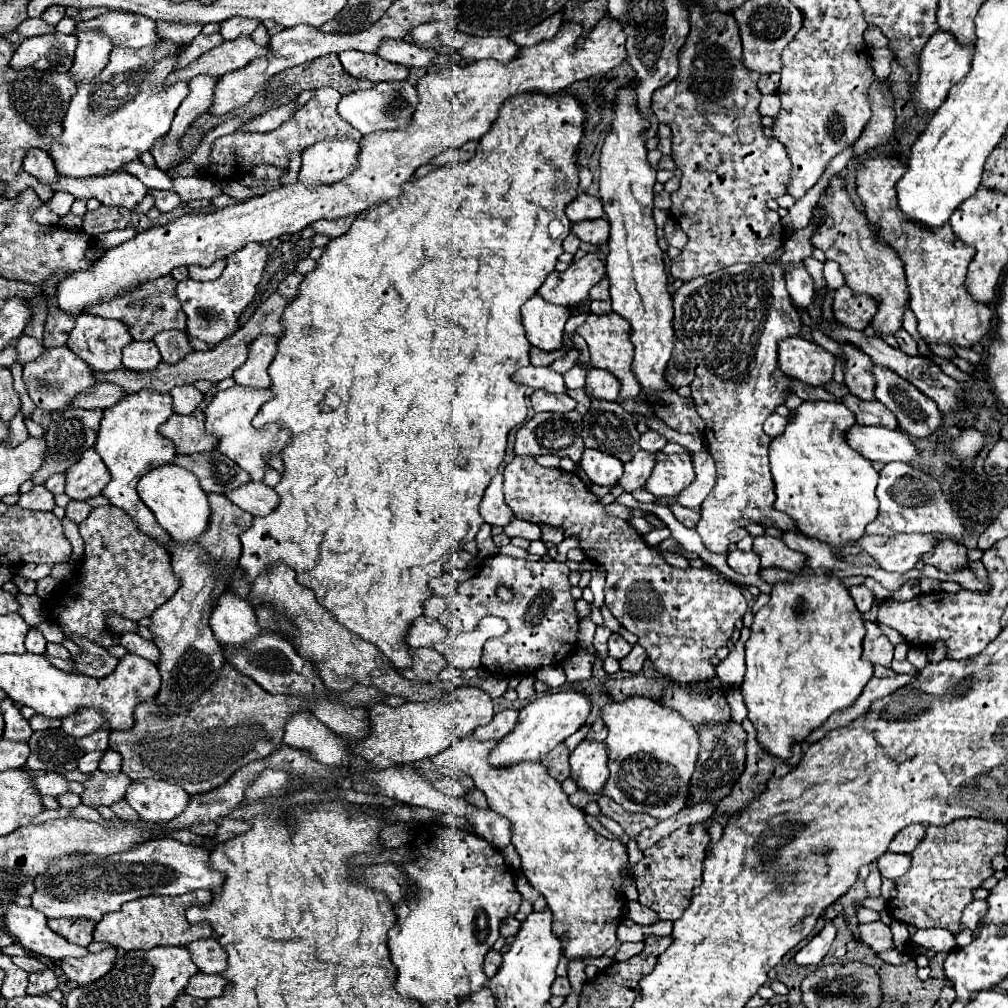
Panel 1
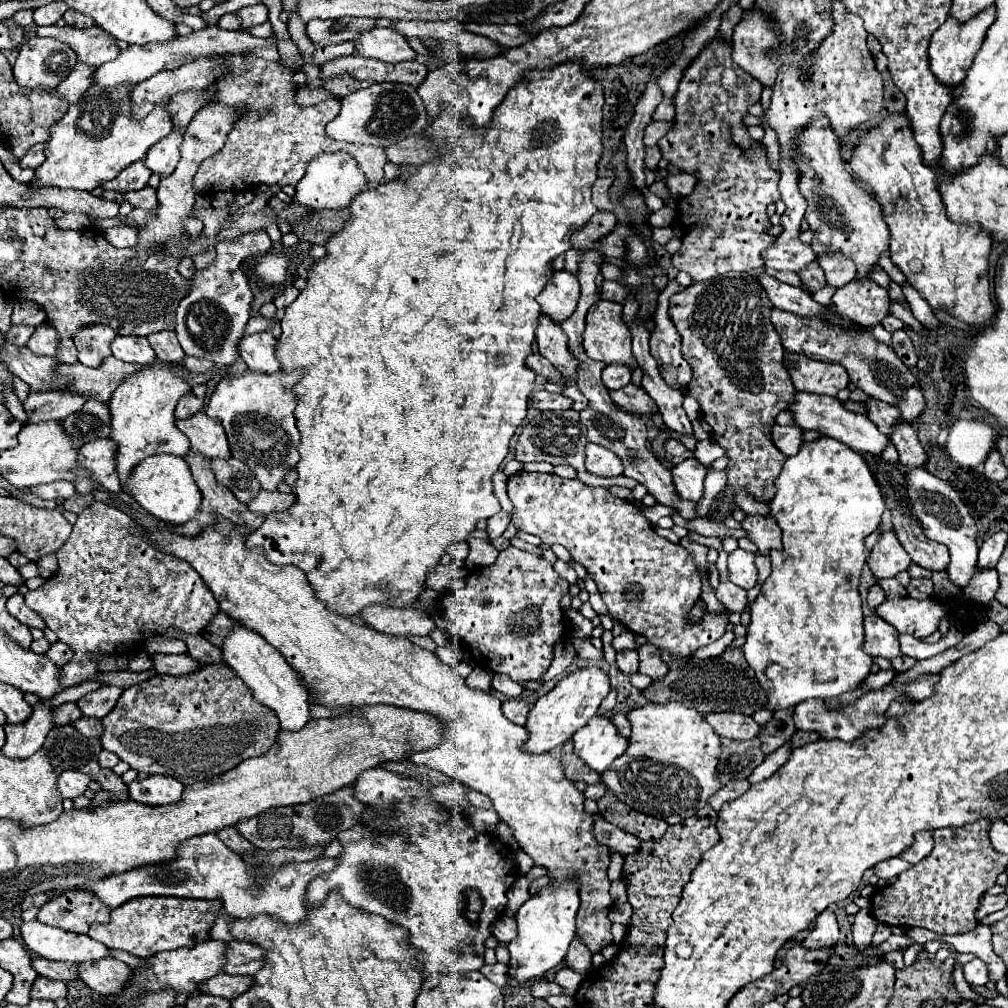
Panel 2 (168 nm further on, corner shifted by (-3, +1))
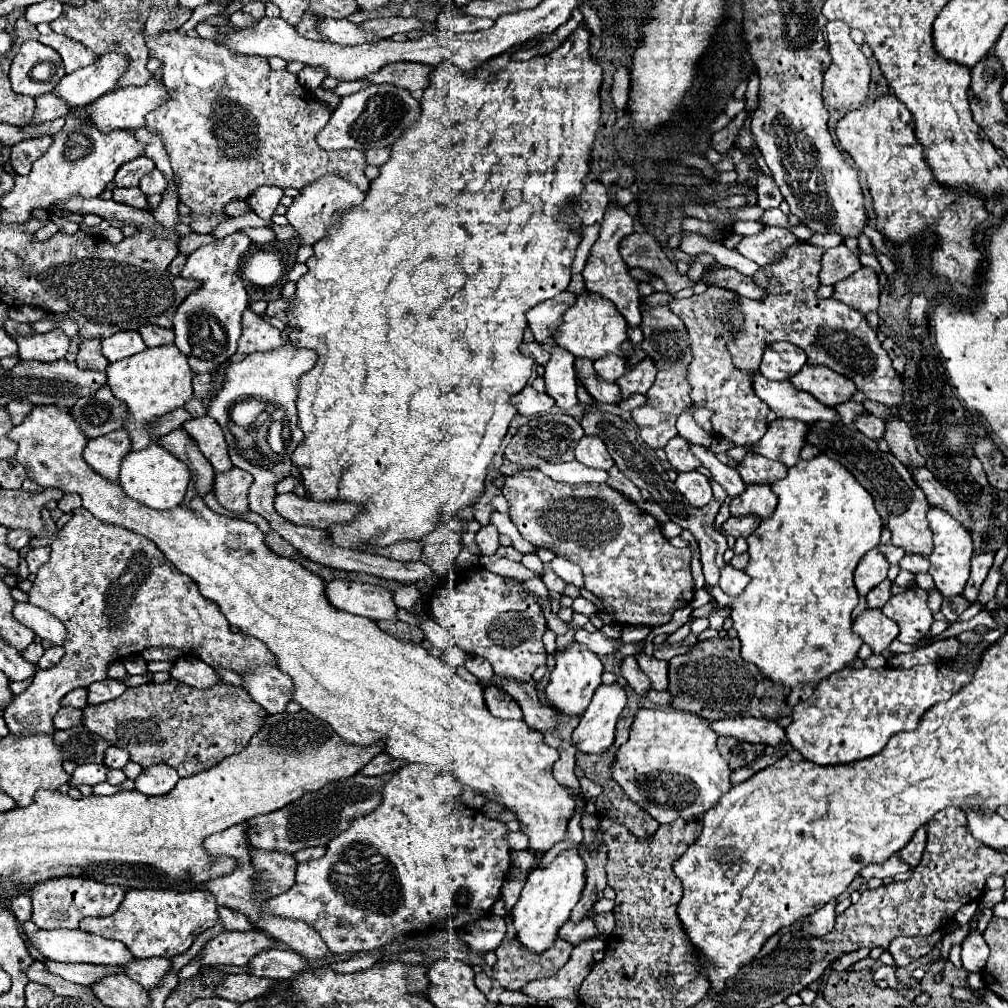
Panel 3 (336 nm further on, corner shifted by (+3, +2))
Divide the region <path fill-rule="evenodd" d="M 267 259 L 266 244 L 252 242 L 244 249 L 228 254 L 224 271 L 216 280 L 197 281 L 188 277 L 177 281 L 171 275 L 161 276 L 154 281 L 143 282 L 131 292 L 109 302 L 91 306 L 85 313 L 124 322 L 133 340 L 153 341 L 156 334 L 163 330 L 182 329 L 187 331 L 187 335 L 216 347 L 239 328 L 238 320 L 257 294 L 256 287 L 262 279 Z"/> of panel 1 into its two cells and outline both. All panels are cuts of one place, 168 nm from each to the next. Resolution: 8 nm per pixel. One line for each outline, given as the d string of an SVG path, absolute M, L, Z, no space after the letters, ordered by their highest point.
M252 242L244 246L244 249L228 254L224 271L218 279L197 281L188 277L177 281L176 297L187 316L187 335L207 342L211 347L216 347L219 342L232 336L239 328L239 318L257 294L256 287L262 279L267 259L266 244Z
M171 275L161 276L154 281L143 282L141 286L95 306L85 313L95 314L106 319L116 319L126 324L133 340L153 341L156 334L163 330L182 329L187 331L187 316L182 311L180 301L176 297L177 280Z

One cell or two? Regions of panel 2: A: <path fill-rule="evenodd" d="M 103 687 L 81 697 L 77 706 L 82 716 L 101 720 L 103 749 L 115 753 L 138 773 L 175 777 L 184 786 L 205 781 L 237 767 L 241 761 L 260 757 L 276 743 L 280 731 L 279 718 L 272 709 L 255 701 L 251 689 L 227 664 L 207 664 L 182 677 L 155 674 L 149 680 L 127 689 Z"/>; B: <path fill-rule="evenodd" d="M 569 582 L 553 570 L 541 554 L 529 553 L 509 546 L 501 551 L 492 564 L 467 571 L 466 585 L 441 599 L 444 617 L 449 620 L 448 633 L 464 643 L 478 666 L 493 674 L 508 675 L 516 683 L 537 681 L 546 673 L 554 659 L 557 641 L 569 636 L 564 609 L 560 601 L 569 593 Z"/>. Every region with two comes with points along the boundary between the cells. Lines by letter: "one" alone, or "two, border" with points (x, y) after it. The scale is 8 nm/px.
A: two, border (124, 689), (116, 700), (114, 707), (102, 720)
B: one

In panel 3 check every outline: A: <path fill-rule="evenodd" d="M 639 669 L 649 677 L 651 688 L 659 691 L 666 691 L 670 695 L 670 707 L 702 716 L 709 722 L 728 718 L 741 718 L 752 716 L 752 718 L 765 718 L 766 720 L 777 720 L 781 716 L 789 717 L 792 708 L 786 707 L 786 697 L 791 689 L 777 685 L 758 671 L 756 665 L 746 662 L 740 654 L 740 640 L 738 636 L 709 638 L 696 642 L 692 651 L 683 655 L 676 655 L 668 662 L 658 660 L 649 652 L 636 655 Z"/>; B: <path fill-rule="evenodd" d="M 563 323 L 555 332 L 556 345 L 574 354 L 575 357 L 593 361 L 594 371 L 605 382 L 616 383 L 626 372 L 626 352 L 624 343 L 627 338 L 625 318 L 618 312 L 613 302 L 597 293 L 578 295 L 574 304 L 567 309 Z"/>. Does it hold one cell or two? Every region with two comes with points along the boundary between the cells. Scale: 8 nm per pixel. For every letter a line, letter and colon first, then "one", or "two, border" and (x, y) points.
A: two, border (668, 662), (667, 676), (666, 690)
B: two, border (625, 358), (616, 354), (607, 354), (593, 361)

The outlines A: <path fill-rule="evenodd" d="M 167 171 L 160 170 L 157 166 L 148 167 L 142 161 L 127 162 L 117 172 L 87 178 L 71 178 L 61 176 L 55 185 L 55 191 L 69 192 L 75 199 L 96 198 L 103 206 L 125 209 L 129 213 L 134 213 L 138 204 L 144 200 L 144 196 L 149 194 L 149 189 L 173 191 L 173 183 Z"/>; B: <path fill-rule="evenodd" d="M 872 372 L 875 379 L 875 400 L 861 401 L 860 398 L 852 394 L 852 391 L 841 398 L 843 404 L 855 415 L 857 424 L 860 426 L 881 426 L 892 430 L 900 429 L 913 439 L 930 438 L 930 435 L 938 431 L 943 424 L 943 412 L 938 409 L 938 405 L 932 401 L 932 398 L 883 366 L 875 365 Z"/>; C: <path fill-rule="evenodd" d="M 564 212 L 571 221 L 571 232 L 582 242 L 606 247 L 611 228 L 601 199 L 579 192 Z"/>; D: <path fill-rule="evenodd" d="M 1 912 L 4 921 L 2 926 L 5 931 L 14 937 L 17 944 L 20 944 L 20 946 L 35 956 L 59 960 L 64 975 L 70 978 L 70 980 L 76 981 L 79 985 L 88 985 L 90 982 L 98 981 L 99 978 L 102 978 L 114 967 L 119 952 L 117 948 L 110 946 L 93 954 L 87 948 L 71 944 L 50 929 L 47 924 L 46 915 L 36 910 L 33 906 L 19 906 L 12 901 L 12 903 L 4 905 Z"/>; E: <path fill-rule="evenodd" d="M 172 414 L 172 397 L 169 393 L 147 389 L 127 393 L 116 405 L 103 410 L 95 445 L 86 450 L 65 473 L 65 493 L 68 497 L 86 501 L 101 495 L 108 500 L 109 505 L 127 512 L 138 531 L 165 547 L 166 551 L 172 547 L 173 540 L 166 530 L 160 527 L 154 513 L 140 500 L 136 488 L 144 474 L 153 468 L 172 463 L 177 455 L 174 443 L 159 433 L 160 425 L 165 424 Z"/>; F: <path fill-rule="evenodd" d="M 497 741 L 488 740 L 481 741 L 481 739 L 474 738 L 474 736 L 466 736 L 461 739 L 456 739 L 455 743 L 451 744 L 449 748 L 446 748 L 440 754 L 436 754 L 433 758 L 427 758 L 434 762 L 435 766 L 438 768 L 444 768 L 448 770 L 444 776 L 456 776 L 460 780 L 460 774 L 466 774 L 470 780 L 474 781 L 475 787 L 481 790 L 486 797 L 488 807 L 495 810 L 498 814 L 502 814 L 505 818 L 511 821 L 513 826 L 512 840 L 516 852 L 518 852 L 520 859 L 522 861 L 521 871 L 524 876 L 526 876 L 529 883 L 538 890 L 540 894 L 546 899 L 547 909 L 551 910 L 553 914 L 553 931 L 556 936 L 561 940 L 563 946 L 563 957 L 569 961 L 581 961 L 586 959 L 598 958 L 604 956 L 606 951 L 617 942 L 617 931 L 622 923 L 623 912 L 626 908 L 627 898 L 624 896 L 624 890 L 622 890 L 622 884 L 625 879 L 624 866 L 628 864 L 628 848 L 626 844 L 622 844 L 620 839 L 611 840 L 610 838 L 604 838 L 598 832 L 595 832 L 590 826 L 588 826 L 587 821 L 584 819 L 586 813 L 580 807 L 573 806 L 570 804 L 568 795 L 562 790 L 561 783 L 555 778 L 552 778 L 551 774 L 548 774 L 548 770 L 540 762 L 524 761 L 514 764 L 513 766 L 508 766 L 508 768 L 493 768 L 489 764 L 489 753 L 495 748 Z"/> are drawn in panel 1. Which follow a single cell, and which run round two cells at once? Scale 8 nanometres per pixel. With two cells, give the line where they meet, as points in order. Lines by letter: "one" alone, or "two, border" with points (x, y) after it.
A: two, border (119, 171), (131, 173), (149, 188)
B: two, border (875, 399), (893, 415), (899, 428)
C: two, border (605, 216), (588, 220), (571, 223)
D: two, border (89, 953), (83, 956), (66, 956), (60, 961)
E: two, border (93, 447), (107, 468), (110, 477), (101, 490), (101, 494)
F: one

